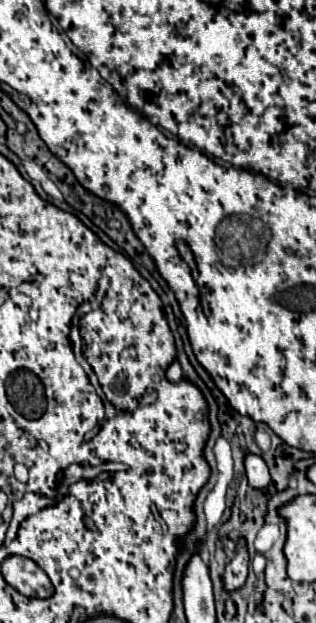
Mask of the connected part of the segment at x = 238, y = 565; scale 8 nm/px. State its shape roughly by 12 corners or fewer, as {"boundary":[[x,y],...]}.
{"boundary":[[240,542],[238,554],[224,570],[224,590],[242,588],[248,576],[248,552]]}

